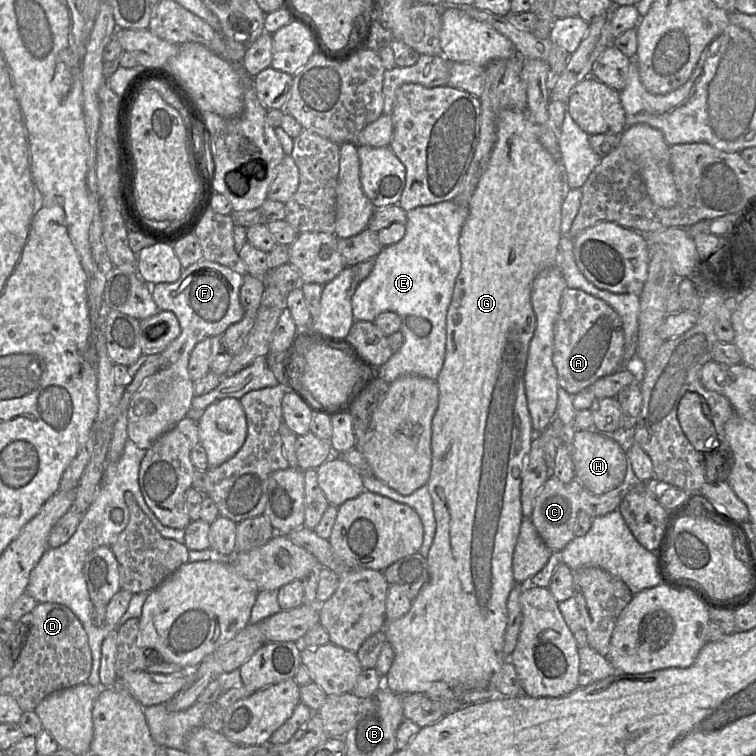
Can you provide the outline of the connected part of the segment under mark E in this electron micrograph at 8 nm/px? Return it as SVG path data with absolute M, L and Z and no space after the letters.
M454 201L421 206L407 211L404 237L396 244L383 247L375 257L372 271L358 284L352 296L354 321L373 322L379 314L386 311L395 312L402 320L400 332L404 338L403 344L378 368L380 377L387 384L404 375L418 375L436 380L442 369L446 354L446 316L456 278L461 270L459 236L468 213L468 207L461 207Z

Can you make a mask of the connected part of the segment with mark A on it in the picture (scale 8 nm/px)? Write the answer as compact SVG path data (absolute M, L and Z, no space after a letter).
M566 288L554 325L553 363L559 386L574 396L623 367L624 329L616 311L582 290Z

